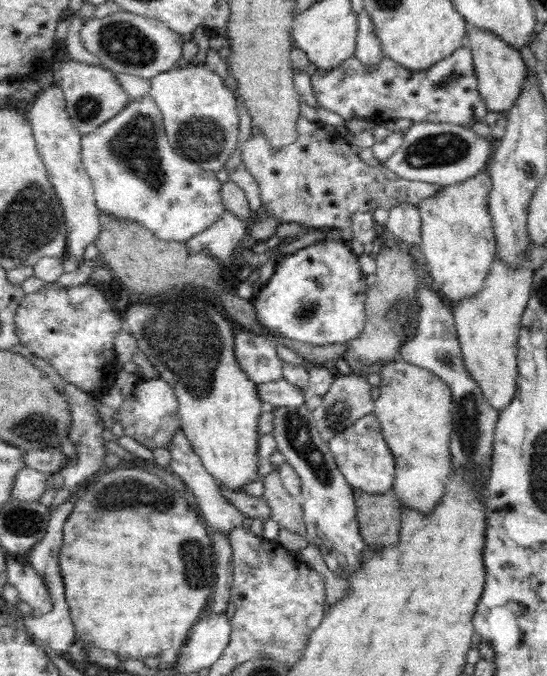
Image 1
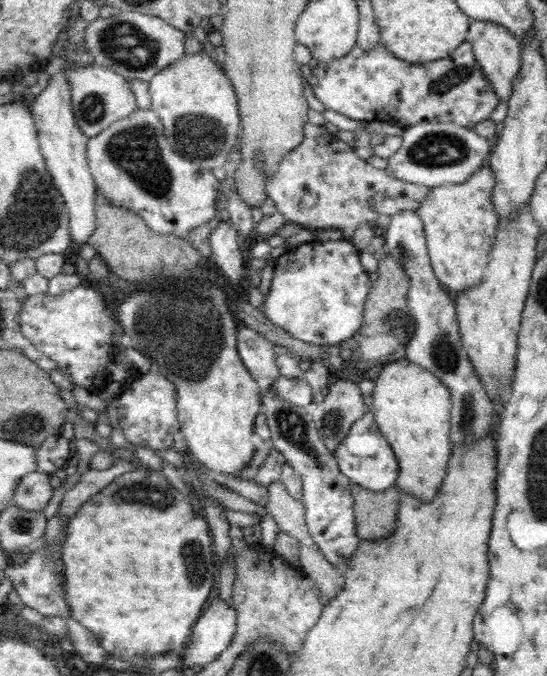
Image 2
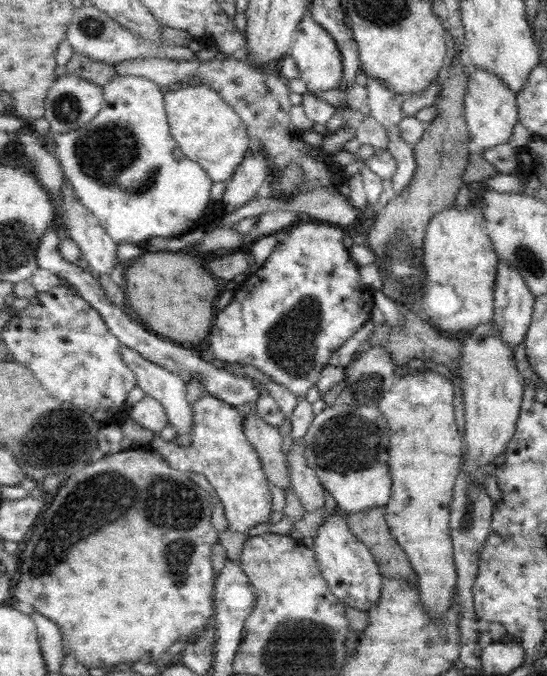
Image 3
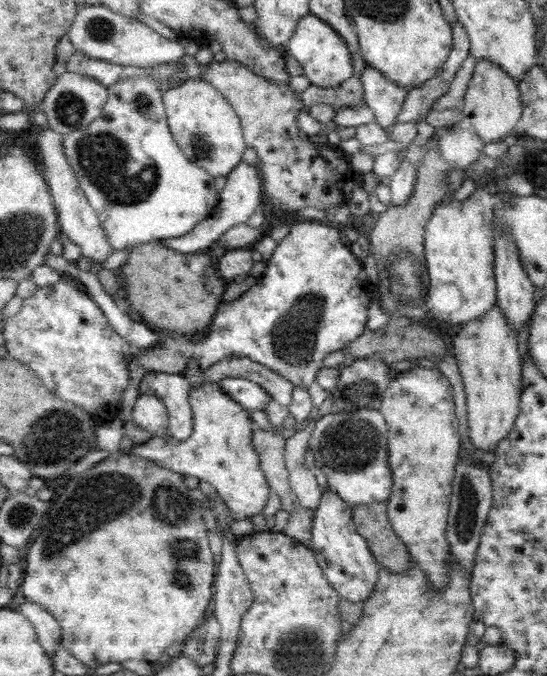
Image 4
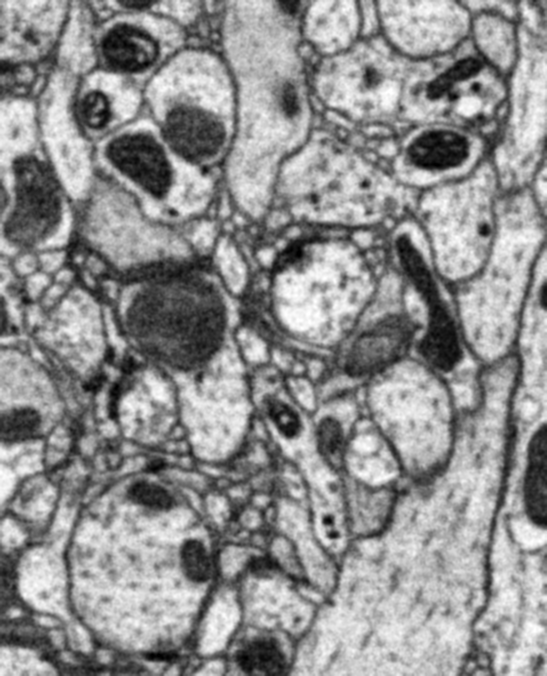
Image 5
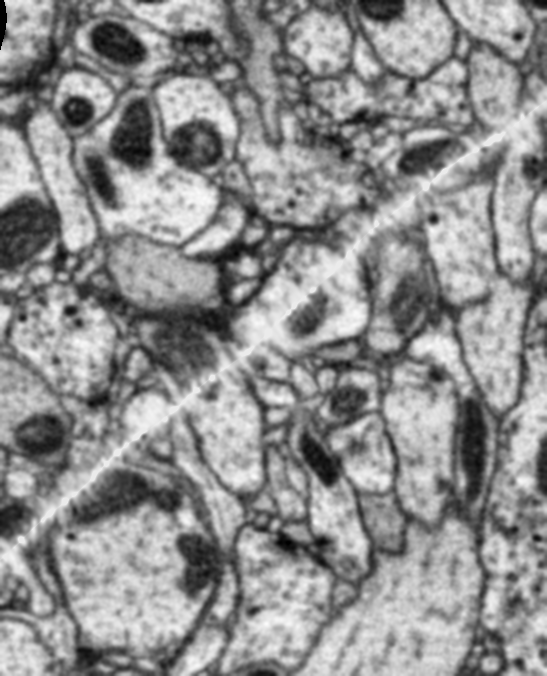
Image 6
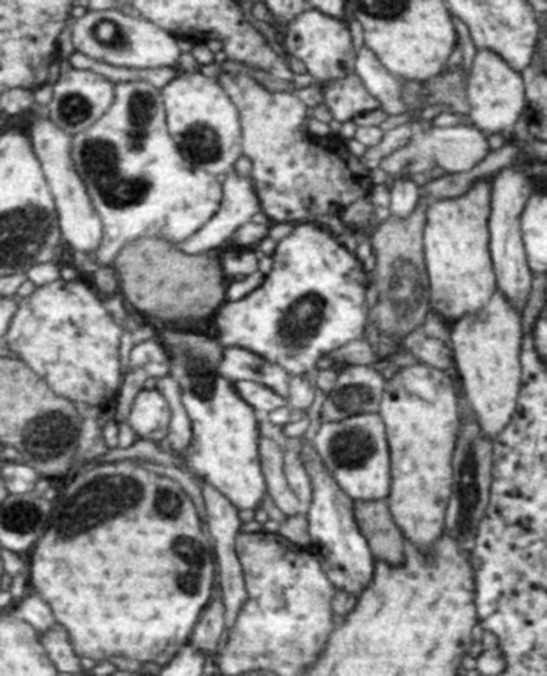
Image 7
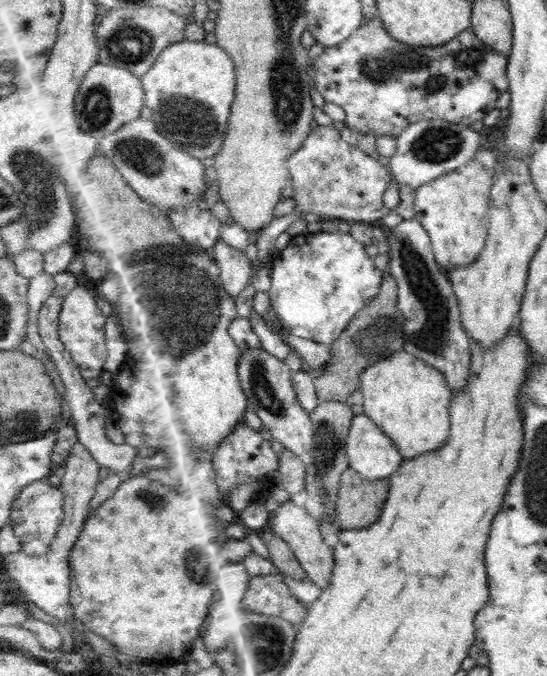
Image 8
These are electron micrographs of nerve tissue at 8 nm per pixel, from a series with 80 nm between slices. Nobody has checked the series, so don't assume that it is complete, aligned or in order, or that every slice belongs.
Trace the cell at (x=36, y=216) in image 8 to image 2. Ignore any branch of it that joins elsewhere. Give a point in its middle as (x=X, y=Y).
(x=29, y=218)

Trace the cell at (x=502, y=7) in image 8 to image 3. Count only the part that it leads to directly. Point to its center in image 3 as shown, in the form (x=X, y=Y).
(x=492, y=110)

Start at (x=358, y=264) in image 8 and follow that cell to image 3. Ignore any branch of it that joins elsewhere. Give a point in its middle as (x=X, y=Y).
(x=288, y=319)

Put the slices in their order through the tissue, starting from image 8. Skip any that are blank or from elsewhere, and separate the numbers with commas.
8, 5, 2, 1, 6, 7, 4, 3

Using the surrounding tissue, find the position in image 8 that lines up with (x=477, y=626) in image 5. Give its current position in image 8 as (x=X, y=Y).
(x=475, y=621)

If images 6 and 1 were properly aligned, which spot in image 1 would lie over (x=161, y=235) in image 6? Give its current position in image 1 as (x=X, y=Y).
(x=165, y=232)

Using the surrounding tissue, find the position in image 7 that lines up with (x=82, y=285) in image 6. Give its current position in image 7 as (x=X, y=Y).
(x=86, y=282)

